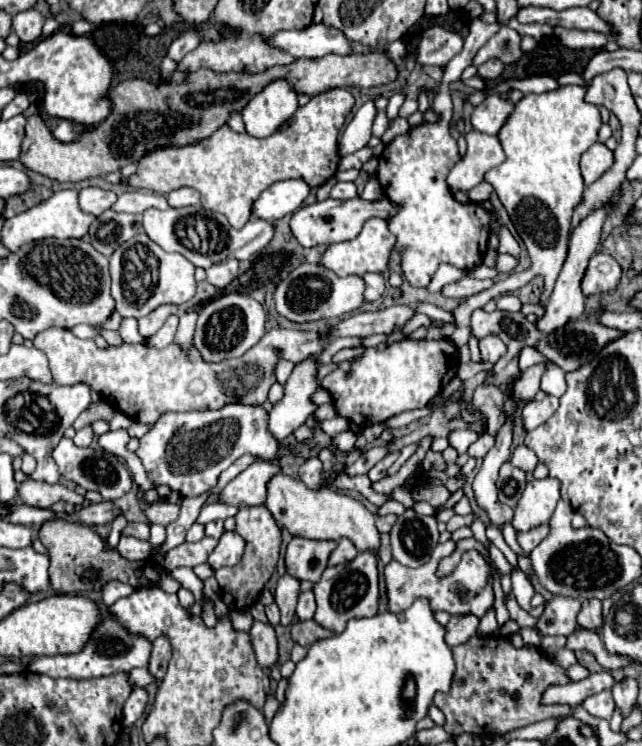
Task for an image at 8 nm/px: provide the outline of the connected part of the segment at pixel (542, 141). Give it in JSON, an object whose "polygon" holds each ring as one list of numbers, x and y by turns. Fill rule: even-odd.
{"polygon":[[570,84,544,94,526,94,516,102,512,114,498,132,506,162,488,170,484,176,484,180,496,190,514,228,528,248,532,260,528,272,544,276,540,306,550,298,558,272,566,260,570,216,584,192,578,168,580,156,598,140,598,128,602,126,600,110,594,104,584,102,586,90,588,84]]}

